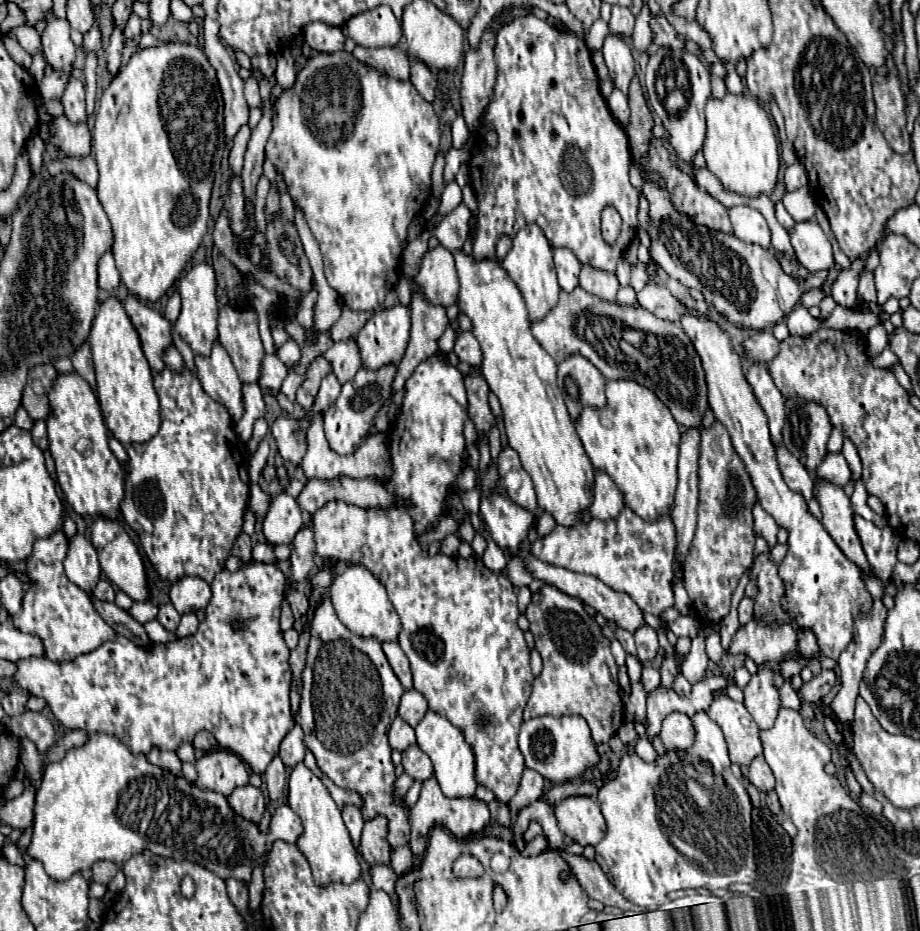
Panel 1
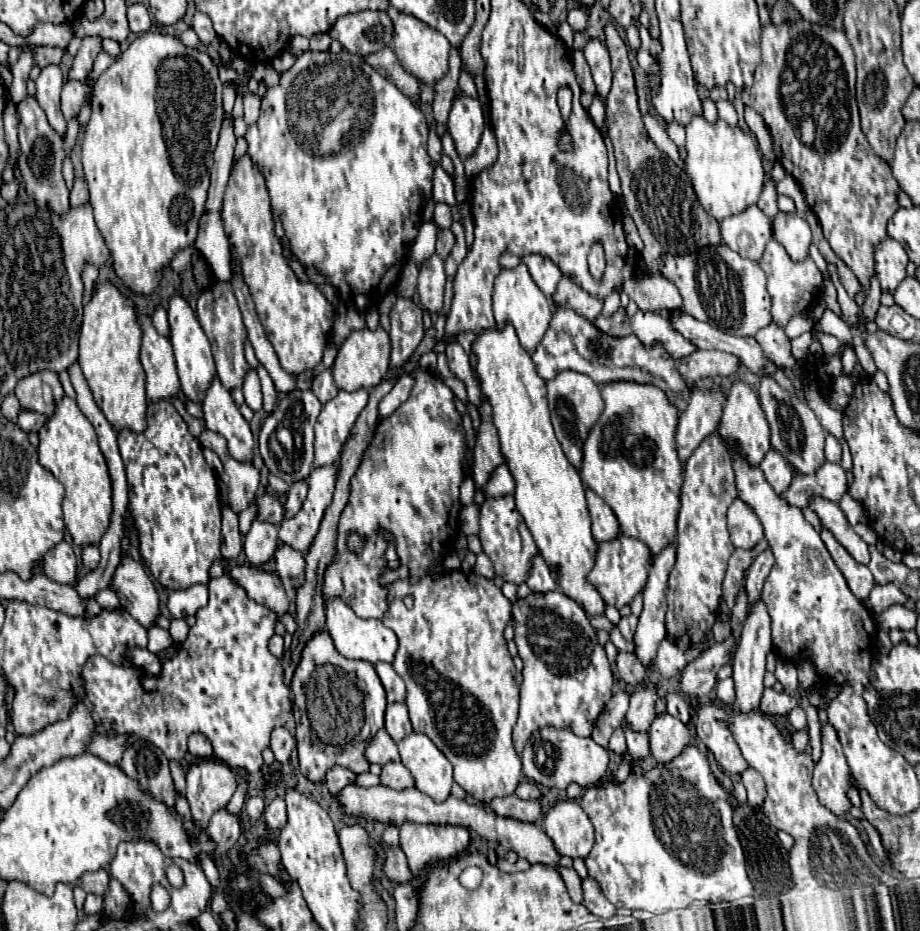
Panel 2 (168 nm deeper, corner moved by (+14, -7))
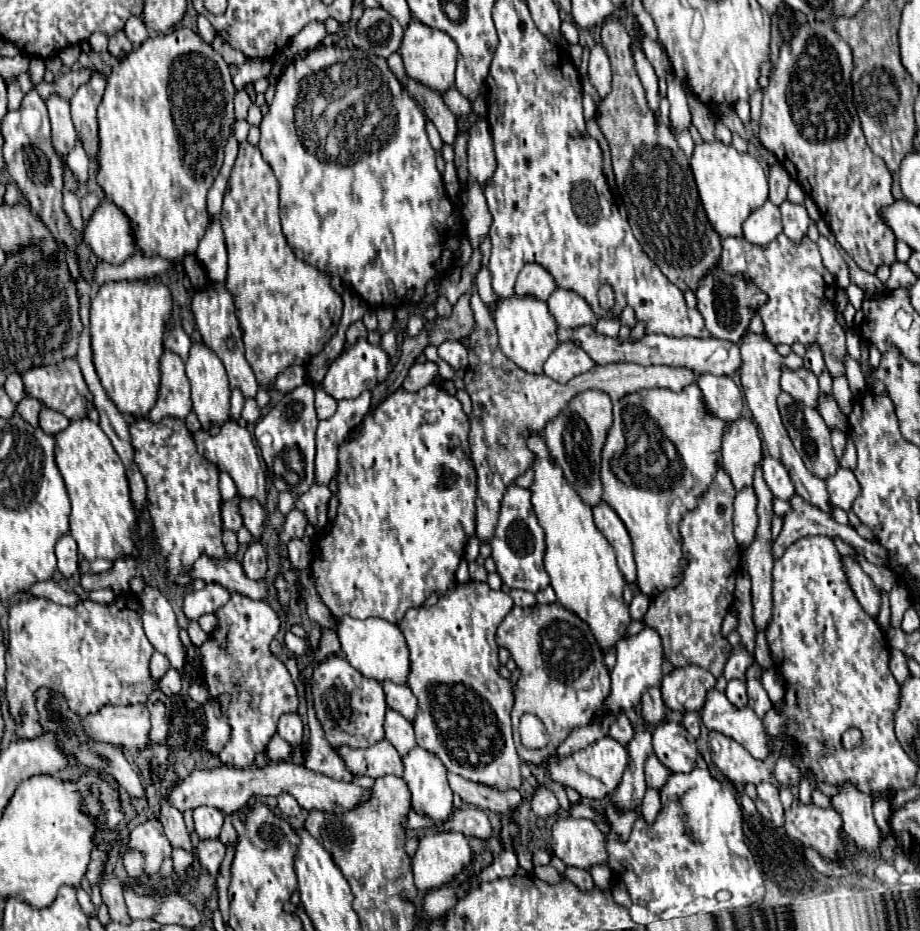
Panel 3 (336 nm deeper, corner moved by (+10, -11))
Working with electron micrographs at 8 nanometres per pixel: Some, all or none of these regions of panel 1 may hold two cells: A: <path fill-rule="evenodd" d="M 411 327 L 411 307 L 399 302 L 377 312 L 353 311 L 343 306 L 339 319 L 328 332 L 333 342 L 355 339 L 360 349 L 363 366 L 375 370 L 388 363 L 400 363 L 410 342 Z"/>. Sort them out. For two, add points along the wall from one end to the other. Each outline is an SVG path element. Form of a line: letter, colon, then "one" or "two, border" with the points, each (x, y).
A: two, border (373, 312), (363, 325), (355, 338)

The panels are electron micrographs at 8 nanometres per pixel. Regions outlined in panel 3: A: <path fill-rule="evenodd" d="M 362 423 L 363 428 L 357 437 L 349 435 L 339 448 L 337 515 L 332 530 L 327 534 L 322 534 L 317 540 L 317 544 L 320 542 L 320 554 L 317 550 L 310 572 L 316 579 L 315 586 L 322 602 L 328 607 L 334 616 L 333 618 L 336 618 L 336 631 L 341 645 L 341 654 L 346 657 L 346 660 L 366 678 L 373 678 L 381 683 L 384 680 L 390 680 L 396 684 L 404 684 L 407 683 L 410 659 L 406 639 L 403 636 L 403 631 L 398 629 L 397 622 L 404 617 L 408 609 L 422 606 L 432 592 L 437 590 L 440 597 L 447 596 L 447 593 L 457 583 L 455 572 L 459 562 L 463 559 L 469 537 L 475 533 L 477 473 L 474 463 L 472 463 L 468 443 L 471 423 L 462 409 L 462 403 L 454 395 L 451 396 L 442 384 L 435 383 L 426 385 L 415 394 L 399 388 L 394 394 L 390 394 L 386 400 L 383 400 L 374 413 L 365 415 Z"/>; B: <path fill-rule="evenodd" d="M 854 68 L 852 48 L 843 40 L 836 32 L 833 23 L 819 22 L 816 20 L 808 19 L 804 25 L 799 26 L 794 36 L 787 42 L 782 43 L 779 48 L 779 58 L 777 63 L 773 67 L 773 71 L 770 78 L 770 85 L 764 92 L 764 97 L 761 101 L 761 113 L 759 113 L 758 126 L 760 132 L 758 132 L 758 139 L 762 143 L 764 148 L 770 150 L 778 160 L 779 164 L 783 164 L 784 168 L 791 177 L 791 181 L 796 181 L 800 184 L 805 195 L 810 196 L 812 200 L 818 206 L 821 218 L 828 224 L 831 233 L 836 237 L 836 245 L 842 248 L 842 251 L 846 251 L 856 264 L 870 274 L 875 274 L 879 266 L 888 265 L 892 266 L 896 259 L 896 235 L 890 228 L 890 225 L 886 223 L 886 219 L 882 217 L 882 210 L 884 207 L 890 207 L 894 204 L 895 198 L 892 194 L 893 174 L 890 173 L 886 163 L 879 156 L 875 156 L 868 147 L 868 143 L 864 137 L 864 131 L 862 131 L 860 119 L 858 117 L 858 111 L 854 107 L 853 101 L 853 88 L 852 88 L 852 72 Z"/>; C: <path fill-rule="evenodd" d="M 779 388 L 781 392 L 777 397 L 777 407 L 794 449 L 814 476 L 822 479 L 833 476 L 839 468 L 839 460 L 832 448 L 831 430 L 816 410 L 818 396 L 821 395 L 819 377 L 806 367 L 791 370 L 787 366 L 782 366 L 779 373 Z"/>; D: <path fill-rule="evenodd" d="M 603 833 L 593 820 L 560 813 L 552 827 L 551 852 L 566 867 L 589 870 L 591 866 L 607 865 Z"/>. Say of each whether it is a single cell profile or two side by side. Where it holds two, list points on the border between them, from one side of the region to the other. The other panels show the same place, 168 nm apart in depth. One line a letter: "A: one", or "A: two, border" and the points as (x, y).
A: two, border (337, 621), (342, 615), (347, 614), (356, 618), (381, 617), (396, 624)
B: one
C: two, border (781, 391), (789, 393), (796, 400), (809, 407), (815, 407)
D: one

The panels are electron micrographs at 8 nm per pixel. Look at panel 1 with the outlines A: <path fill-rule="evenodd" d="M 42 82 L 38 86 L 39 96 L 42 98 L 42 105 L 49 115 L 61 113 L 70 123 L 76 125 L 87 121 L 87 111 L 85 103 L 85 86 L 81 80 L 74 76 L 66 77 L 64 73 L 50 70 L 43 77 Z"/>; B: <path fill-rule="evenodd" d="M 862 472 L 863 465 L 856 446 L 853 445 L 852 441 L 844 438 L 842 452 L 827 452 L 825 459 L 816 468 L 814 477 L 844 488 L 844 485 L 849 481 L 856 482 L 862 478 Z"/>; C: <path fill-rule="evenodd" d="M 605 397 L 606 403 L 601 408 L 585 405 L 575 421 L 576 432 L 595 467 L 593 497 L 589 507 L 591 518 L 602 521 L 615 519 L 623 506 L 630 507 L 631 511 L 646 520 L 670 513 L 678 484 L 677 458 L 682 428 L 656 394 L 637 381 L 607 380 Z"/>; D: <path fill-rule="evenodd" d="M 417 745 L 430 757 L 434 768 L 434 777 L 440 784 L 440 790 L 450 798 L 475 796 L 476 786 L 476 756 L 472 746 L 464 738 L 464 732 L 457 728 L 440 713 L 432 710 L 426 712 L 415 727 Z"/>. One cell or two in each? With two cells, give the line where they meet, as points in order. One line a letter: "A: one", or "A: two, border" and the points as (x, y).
A: two, border (66, 78), (64, 90), (59, 99), (63, 113)
B: two, border (842, 452), (841, 454), (850, 470), (851, 479)
C: two, border (595, 469), (600, 468), (603, 470), (617, 486), (625, 505)
D: one

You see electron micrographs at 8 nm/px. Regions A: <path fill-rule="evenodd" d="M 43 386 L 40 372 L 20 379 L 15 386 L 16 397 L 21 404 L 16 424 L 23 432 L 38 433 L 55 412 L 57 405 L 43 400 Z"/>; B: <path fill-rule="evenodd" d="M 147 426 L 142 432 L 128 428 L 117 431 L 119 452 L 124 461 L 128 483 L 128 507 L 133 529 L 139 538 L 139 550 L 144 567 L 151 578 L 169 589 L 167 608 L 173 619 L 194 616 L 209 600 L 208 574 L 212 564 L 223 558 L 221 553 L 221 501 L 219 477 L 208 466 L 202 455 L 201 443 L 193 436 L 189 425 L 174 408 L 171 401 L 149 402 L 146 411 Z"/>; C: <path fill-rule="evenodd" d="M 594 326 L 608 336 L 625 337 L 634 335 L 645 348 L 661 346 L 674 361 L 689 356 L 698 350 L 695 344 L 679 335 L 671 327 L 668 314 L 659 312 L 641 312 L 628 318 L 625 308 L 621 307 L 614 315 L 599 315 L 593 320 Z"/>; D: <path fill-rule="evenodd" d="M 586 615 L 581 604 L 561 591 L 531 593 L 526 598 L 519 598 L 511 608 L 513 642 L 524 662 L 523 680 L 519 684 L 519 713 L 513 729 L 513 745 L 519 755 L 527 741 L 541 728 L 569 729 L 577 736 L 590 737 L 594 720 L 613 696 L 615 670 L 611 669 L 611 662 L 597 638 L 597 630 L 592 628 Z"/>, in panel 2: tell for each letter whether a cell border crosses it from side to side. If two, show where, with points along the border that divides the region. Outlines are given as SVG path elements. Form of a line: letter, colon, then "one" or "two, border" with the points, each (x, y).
A: two, border (21, 409), (33, 409), (48, 417)
B: two, border (206, 585), (204, 583), (194, 583), (184, 589), (169, 591)
C: one
D: one

